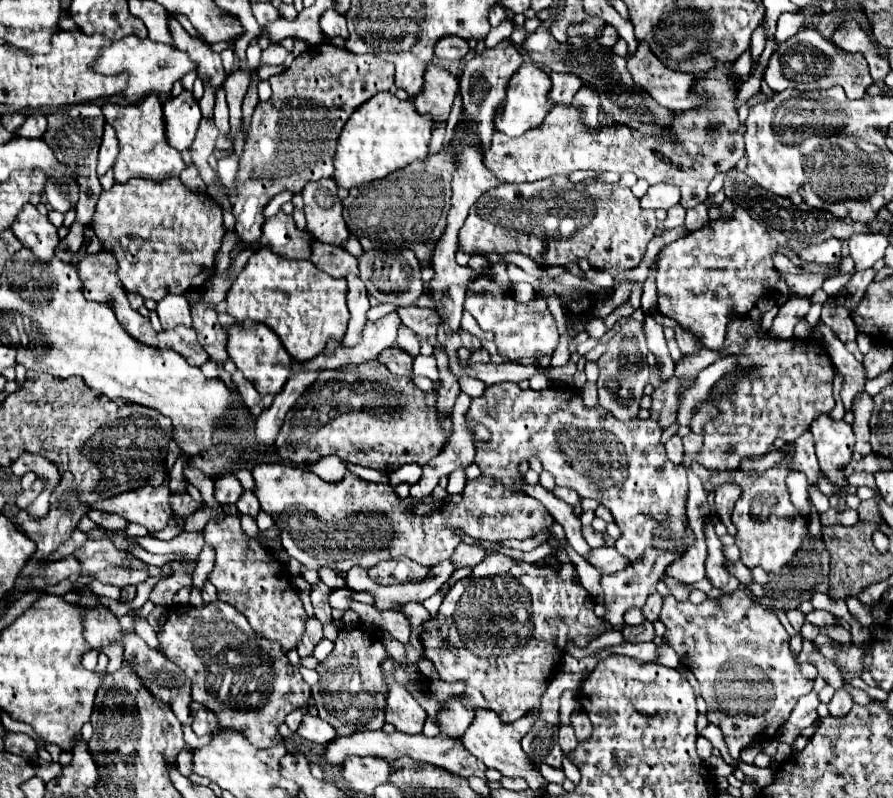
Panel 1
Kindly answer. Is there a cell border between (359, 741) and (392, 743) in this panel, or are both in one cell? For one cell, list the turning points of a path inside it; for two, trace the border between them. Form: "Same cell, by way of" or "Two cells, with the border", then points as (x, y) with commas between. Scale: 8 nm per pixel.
Same cell, by way of (375, 740)

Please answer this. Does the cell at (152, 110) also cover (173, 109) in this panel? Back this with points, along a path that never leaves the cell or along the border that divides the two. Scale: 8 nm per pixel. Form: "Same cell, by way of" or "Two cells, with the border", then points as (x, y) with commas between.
Two cells, with the border (163, 100), (163, 114), (166, 137), (168, 138), (169, 144), (181, 153)

